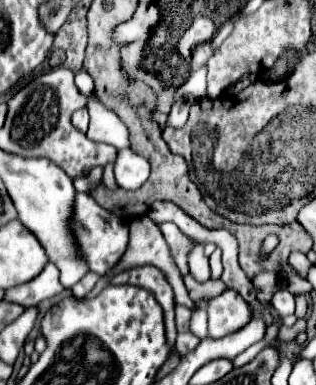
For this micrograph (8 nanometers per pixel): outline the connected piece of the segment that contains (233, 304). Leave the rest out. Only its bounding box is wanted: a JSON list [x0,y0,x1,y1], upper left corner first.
[207,289,251,339]

